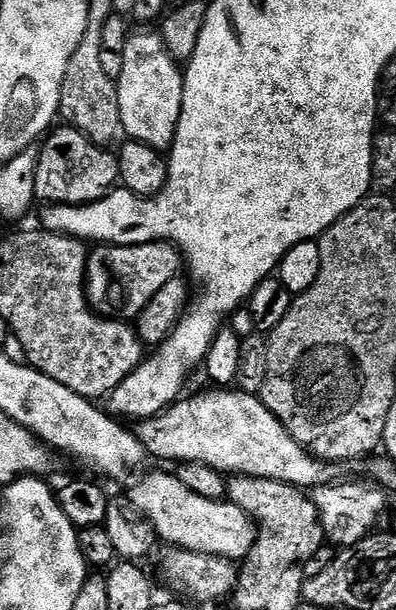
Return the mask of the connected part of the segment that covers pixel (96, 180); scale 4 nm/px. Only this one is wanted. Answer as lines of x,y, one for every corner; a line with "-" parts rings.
55,127
37,149
35,197
46,206
91,204
104,198
119,183
117,155
101,144
92,143
76,129
61,127

